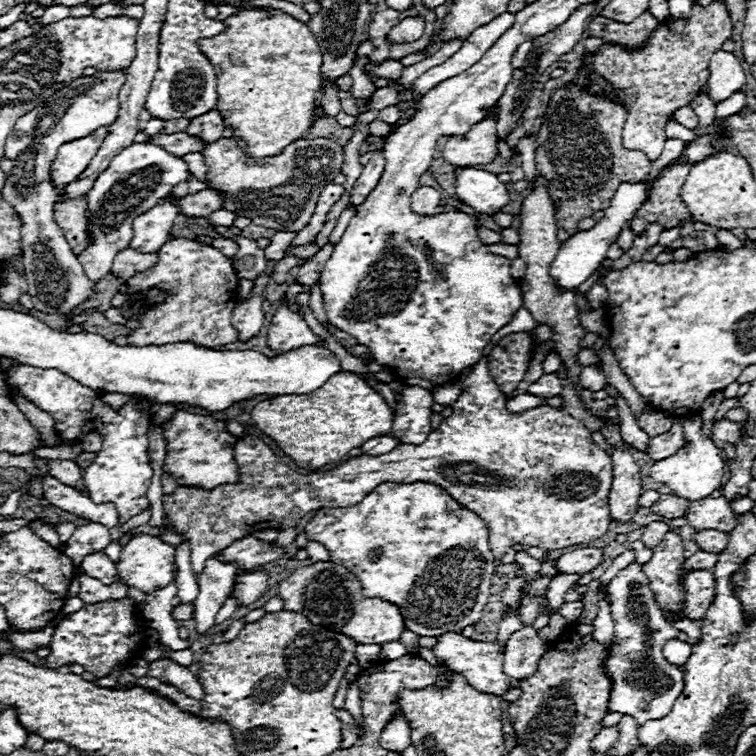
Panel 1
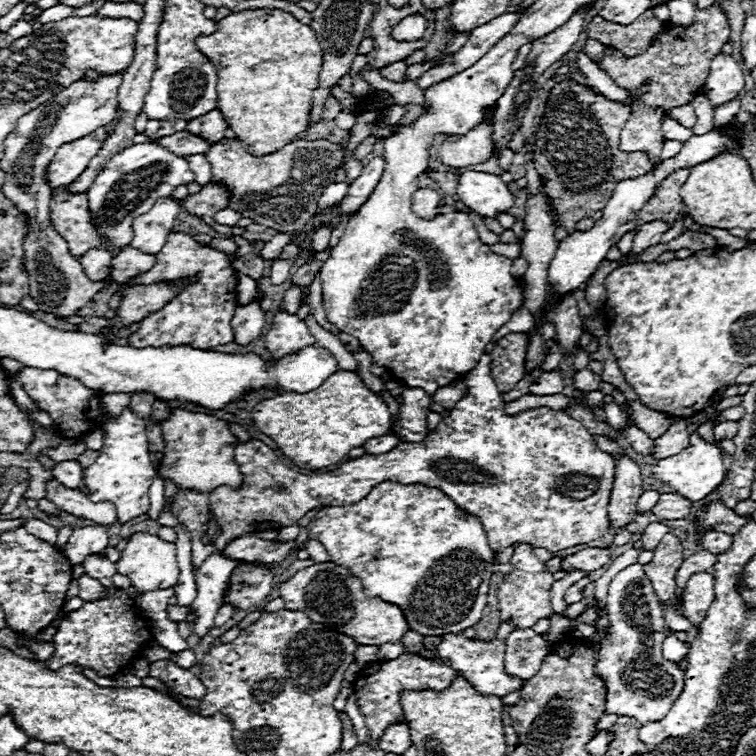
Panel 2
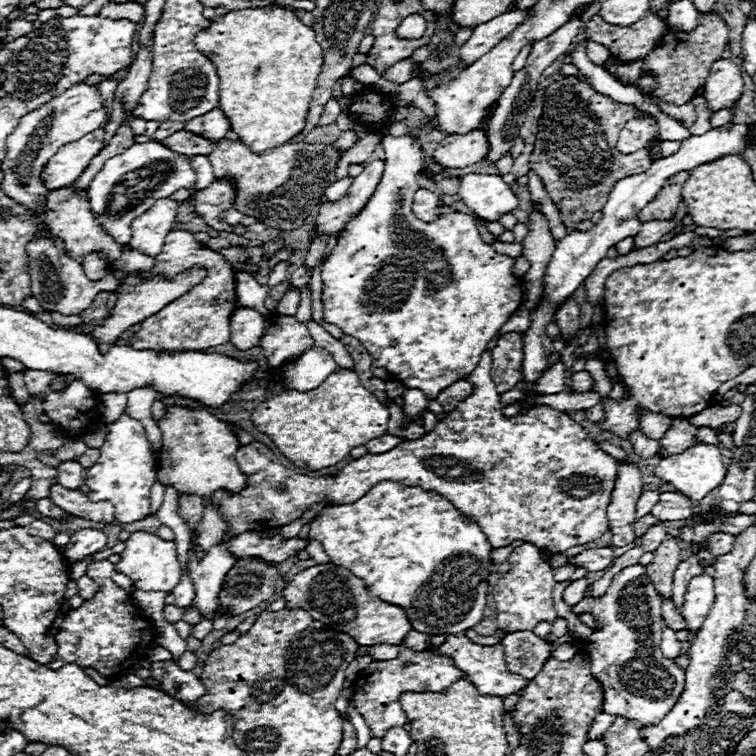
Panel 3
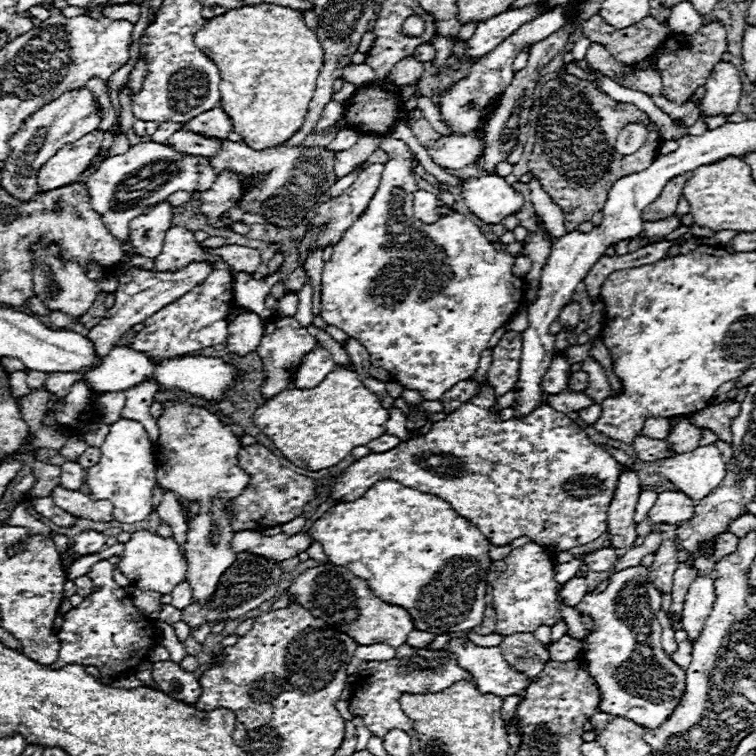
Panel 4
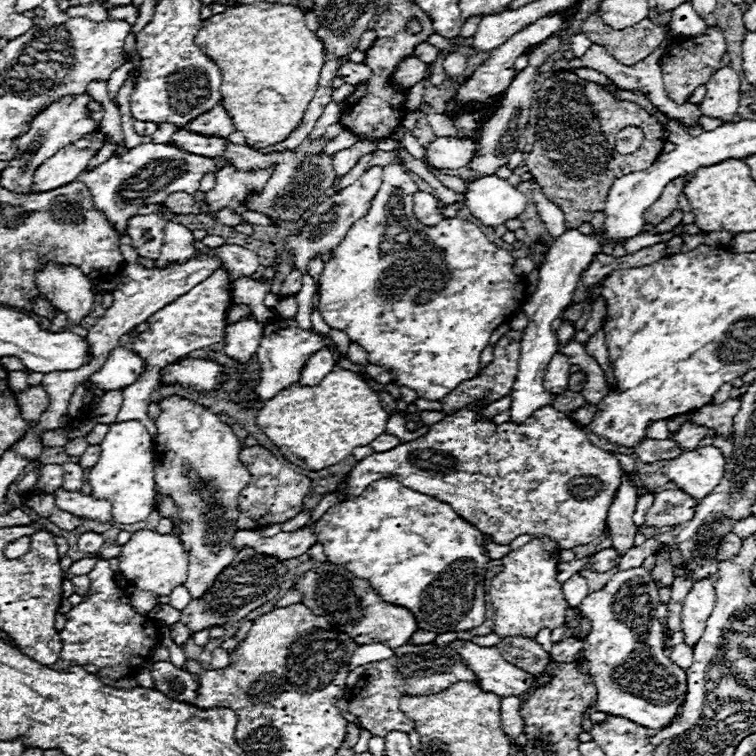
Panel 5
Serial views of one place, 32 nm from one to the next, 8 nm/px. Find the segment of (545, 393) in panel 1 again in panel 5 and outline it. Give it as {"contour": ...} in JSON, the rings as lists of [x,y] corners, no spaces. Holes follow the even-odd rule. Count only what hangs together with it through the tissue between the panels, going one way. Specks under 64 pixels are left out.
{"contour":[[[556,352],[546,368],[544,376],[544,388],[552,394],[562,394],[568,388],[568,378],[570,378],[570,362],[568,356],[562,352]]]}

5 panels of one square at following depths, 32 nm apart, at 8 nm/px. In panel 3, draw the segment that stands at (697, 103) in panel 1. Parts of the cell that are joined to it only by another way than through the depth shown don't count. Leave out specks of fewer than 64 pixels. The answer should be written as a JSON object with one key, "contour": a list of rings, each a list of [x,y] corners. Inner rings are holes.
{"contour":[[[702,96],[693,98],[691,103],[695,105],[697,121],[689,128],[689,131],[692,135],[702,135],[711,130],[710,118],[712,112],[706,108],[705,99]]]}

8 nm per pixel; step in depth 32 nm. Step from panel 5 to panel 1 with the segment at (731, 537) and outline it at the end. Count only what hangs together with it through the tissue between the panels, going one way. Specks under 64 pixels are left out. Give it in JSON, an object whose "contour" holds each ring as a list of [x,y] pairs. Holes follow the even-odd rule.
{"contour":[[[700,530],[700,532],[696,532],[696,544],[706,552],[720,554],[722,550],[726,550],[728,534],[718,532],[718,530]]]}

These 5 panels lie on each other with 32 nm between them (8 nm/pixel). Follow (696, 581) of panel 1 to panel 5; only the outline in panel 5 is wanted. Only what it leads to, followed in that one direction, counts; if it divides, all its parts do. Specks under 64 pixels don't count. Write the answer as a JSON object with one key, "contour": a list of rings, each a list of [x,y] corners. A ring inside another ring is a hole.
{"contour":[[[710,578],[696,582],[688,596],[684,598],[682,612],[680,612],[680,628],[684,632],[684,644],[694,648],[694,644],[702,638],[706,620],[716,604],[716,590]]]}

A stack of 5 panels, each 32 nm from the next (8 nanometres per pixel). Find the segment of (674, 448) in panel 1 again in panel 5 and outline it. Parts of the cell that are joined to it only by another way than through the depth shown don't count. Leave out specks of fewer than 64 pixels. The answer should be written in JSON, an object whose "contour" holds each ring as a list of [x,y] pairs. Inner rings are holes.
{"contour":[[[688,422],[688,424],[684,424],[684,426],[678,430],[678,434],[674,436],[674,440],[678,442],[680,448],[684,448],[684,450],[694,450],[694,448],[698,446],[698,442],[700,442],[702,438],[706,438],[706,436],[714,436],[714,430],[712,430],[712,428],[706,428],[706,426],[698,426],[698,424]]]}

